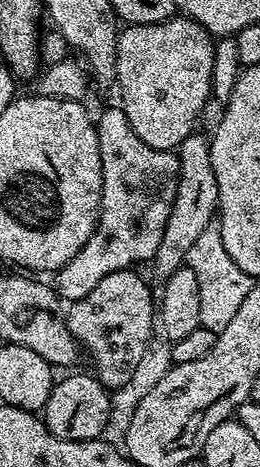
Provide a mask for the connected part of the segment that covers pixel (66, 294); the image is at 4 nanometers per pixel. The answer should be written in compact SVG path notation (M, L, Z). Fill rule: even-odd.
M118 105L96 115L96 126L102 162L102 209L98 213L98 226L84 249L53 276L52 283L59 300L67 304L88 297L108 273L133 268L138 265L134 263L142 263L145 259L146 262L153 260L176 197L178 156L174 151L144 145L144 141L132 133L126 114Z

